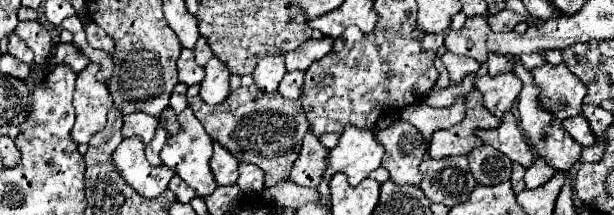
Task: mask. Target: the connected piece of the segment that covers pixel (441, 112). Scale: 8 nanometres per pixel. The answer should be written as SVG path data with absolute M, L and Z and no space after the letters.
M459 97L451 107L443 107L443 109L429 107L425 101L421 101L421 103L407 105L407 107L401 111L401 121L407 121L407 123L411 123L413 127L417 127L417 131L419 131L419 133L423 135L423 139L425 139L425 145L429 147L433 131L453 127L455 123L459 123L459 121L463 119L463 113L465 113L463 97Z

